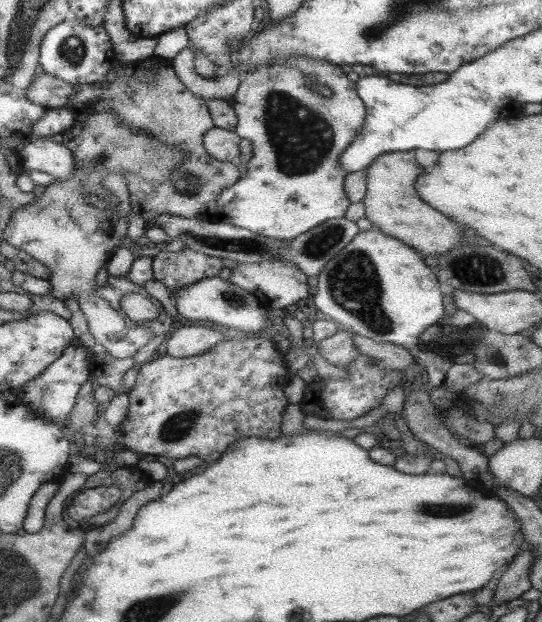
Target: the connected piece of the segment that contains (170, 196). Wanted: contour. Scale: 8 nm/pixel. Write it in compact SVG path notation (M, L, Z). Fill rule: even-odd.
M114 61L105 80L73 85L75 93L62 107L73 114L76 125L85 122L85 118L91 114L109 112L127 131L138 131L160 141L161 145L177 146L183 152L183 161L157 185L151 185L137 175L123 176L127 178L131 210L143 219L146 227L155 226L157 215L163 213L207 221L216 212L217 197L223 189L237 182L239 172L235 162L214 159L203 148L204 133L214 128L205 105L207 100L190 93L171 68L159 68L154 72L145 70L150 66L153 66L153 61L131 64Z

